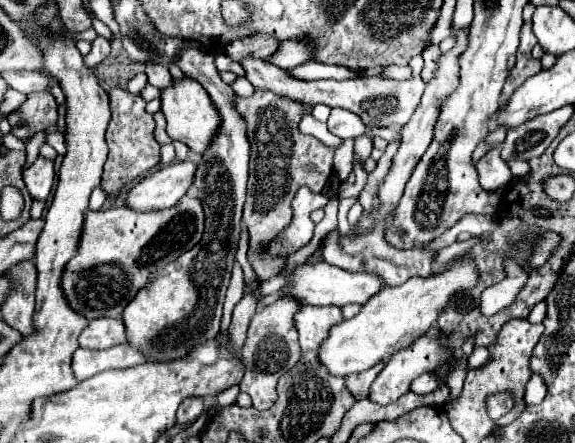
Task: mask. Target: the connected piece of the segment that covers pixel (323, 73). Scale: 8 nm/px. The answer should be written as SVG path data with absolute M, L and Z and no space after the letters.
M305 62L301 66L295 66L295 68L289 68L285 70L289 72L291 76L297 76L299 80L321 80L321 78L337 78L337 80L343 80L343 78L353 78L357 76L359 72L353 72L349 68L341 68L341 66L329 66L329 64L321 64L321 62Z

